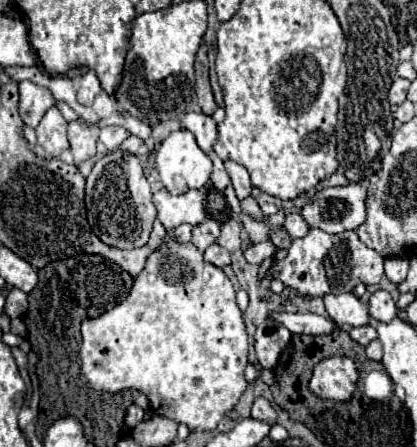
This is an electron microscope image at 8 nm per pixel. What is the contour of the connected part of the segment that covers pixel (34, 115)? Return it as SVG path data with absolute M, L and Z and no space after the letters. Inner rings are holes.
M32 81L20 83L20 117L28 127L36 127L40 117L54 105L54 97L46 87Z

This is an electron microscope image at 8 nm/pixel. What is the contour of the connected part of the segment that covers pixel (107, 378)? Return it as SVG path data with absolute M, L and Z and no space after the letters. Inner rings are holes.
M174 235L164 237L164 241L148 255L146 265L142 269L142 273L138 277L134 277L134 283L130 287L128 297L118 303L112 311L106 311L94 319L84 319L82 321L82 345L80 345L80 369L82 375L86 377L86 381L96 389L96 391L106 391L106 393L116 393L116 391L124 391L124 389L136 389L140 393L144 393L150 401L150 409L156 415L162 415L166 419L176 421L178 425L184 423L188 425L190 431L214 431L216 425L220 423L220 419L234 409L234 405L240 401L242 393L248 387L248 381L244 379L244 369L248 365L248 335L246 335L246 325L244 325L244 317L242 311L236 303L236 291L232 287L232 281L224 275L224 271L212 263L206 263L202 259L202 253L192 245L192 243L182 243L178 241Z

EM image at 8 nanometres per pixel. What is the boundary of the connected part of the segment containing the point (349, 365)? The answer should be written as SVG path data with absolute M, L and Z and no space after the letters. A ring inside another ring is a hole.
M350 357L322 359L310 377L310 391L320 399L350 401L358 383L358 367Z

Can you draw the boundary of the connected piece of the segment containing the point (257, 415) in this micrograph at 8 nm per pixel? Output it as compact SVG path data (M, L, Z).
M260 397L260 399L254 401L254 405L252 405L252 417L254 419L266 419L268 425L276 425L276 411L272 409L272 405L264 397Z

